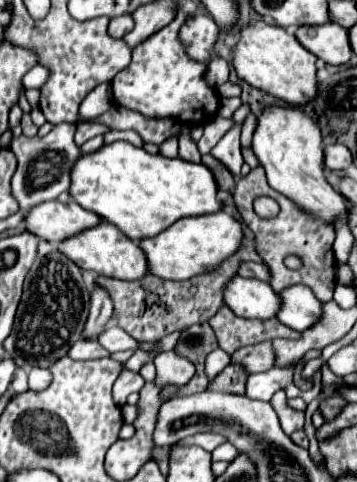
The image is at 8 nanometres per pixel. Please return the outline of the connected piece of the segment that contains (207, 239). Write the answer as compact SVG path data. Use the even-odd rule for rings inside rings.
M212 213L212 215L198 215L198 217L184 217L182 221L176 221L166 229L166 233L160 233L158 237L148 237L140 241L140 247L144 249L150 265L150 273L162 279L190 279L202 273L210 273L218 269L222 261L232 257L242 247L242 227L240 223L224 213Z

